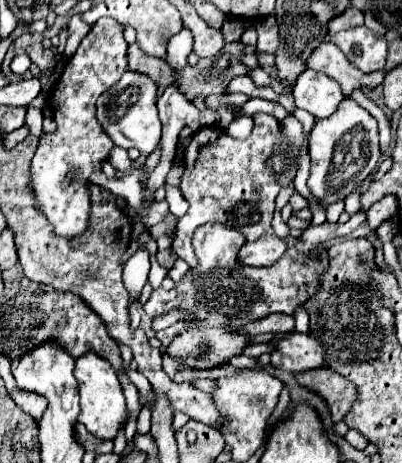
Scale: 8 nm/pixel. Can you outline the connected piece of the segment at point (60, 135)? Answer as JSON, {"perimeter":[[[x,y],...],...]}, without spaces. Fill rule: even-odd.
{"perimeter":[[[101,17],[93,29],[83,37],[75,55],[67,61],[59,81],[55,83],[53,119],[57,131],[43,135],[37,153],[31,163],[31,187],[35,191],[39,209],[47,215],[55,233],[67,239],[81,235],[89,223],[89,175],[101,169],[101,161],[107,159],[113,149],[111,139],[99,127],[95,119],[95,101],[127,71],[127,41],[123,39],[123,25],[111,17]],[[67,171],[75,171],[75,179],[69,181]]]}

